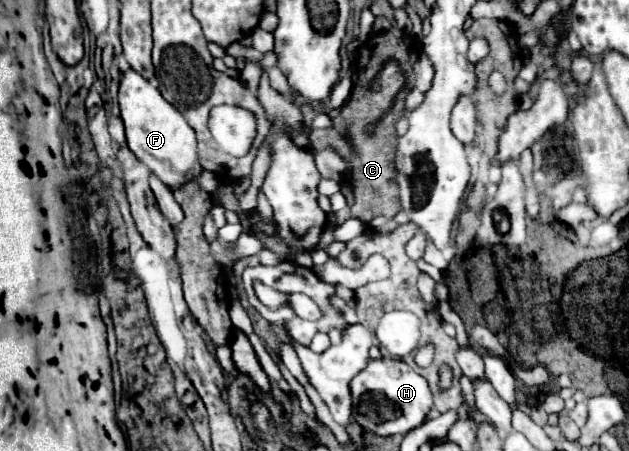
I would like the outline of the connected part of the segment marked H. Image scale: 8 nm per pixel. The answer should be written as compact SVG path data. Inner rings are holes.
M370 359L368 365L350 381L352 407L356 407L356 421L374 435L406 435L410 429L420 427L432 409L432 393L422 375L412 371L400 359Z

